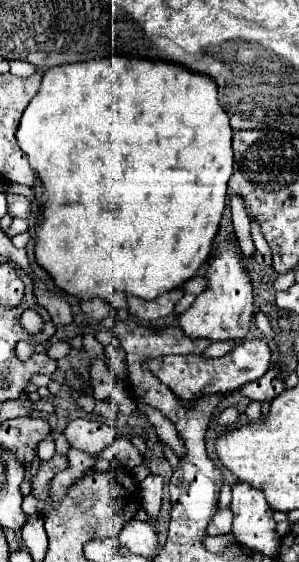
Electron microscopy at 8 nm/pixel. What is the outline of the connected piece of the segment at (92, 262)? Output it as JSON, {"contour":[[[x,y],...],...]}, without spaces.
{"contour":[[[103,57],[97,61],[81,61],[49,69],[43,75],[41,87],[27,105],[17,129],[17,143],[29,157],[29,165],[37,177],[35,195],[43,205],[43,219],[37,227],[37,263],[55,279],[59,289],[77,295],[79,299],[98,297],[109,303],[114,292],[123,291],[151,301],[179,287],[183,281],[197,275],[197,271],[205,265],[219,231],[219,221],[227,203],[227,181],[233,175],[231,135],[233,129],[229,125],[229,115],[217,101],[217,83],[209,75],[185,69],[173,61],[143,57]]]}

